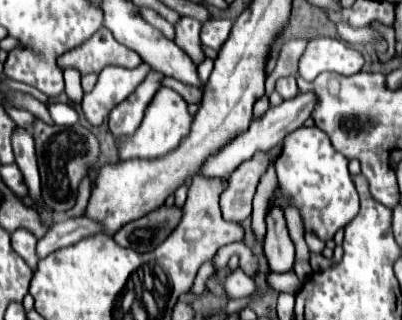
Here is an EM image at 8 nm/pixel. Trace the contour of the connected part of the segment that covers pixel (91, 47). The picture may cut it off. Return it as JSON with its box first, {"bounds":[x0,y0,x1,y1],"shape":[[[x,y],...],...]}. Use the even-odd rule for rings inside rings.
{"bounds":[59,27,141,75],"shape":[[[101,27],[83,47],[75,47],[59,57],[59,67],[75,67],[83,75],[85,73],[99,73],[107,65],[121,65],[127,69],[135,69],[141,63],[141,57],[121,45],[111,31]]]}

